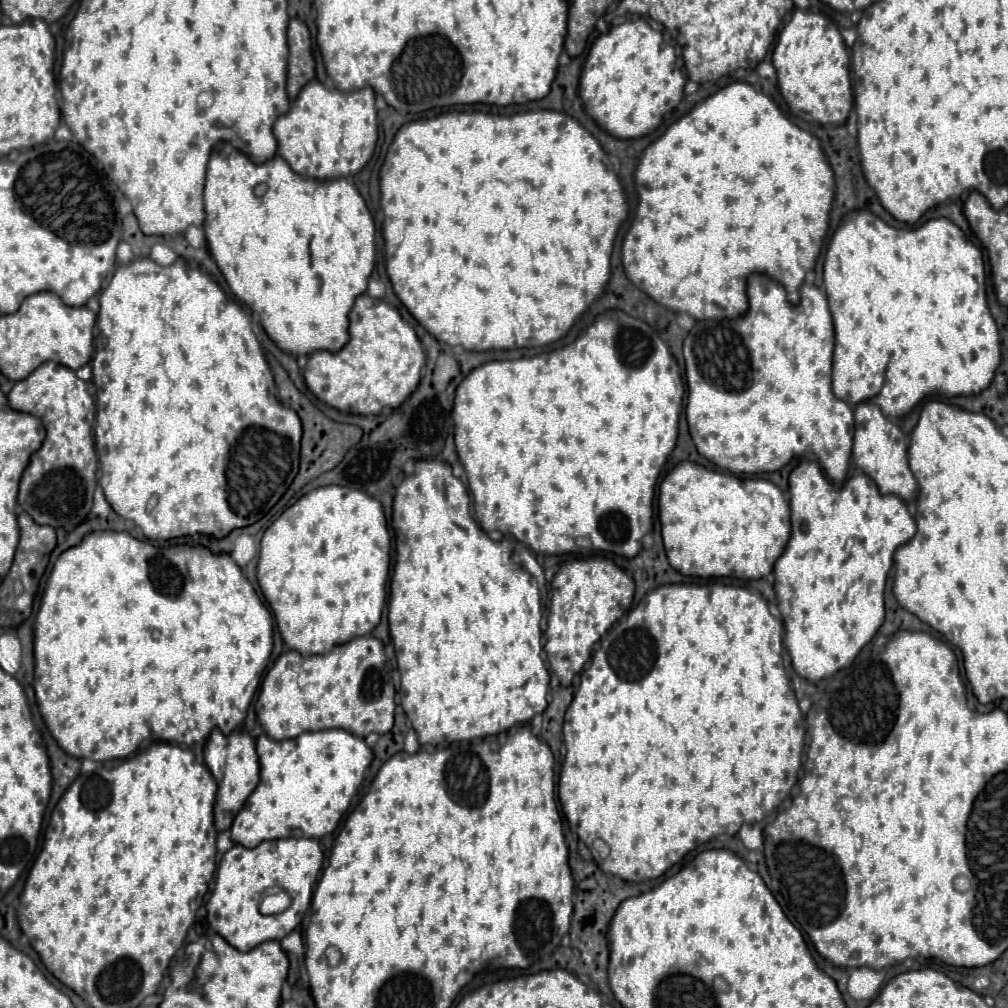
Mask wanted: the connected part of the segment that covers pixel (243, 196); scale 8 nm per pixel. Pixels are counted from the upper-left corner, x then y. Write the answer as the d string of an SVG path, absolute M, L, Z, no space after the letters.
M222 142L212 152L212 158L210 158L210 164L208 164L206 188L204 188L204 204L206 204L204 232L206 232L210 254L216 260L220 272L224 274L230 290L260 316L262 326L264 326L266 334L274 340L274 344L282 352L286 352L290 356L308 356L310 352L316 352L316 350L338 352L338 348L342 348L342 344L346 344L346 340L350 340L350 334L348 334L350 318L348 318L348 314L350 314L350 308L354 306L354 296L362 296L366 292L370 274L374 270L374 260L376 260L376 248L374 248L374 232L376 230L374 230L374 220L370 216L370 210L366 208L364 198L356 190L356 186L350 184L346 178L326 180L326 182L302 178L300 174L292 172L292 168L280 156L276 156L276 158L272 158L272 160L268 160L268 162L264 162L264 164L258 166L246 154L242 154L240 150L234 150L228 142Z

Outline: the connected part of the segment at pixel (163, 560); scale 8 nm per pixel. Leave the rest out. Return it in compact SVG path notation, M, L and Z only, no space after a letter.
M92 532L88 534L78 546L66 550L60 554L60 558L56 560L54 568L52 568L52 574L46 582L46 590L44 590L44 596L42 596L42 606L40 606L40 612L36 616L36 630L34 630L34 660L36 660L36 670L34 670L34 692L36 692L36 704L40 708L40 714L48 726L48 730L52 732L52 736L56 738L56 742L60 744L60 748L74 756L74 758L90 758L90 760L96 760L96 762L108 762L108 760L124 760L128 756L132 756L134 752L138 752L144 744L148 742L176 742L176 744L184 744L184 746L194 746L194 744L204 744L210 736L210 732L214 728L220 728L222 734L230 734L234 730L238 730L246 718L246 712L248 712L248 706L260 686L260 680L266 672L266 666L268 666L268 660L270 660L270 654L272 654L272 616L270 612L266 610L266 606L262 604L262 600L258 598L258 594L254 592L252 584L244 578L242 570L236 566L236 562L228 556L228 554L212 554L210 550L206 548L192 548L192 546L174 546L174 548L156 548L152 546L150 542L140 542L136 538L132 538L128 532Z

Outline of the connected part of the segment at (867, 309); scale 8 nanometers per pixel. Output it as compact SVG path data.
M860 210L860 212L854 212L850 218L844 218L842 226L832 236L832 242L826 250L826 260L824 260L824 286L826 286L826 294L828 294L828 304L830 304L832 314L836 310L836 348L834 348L834 370L832 370L834 394L850 406L858 406L862 402L874 402L880 406L880 410L888 418L902 418L914 406L918 406L924 398L930 398L930 396L940 396L940 398L974 396L974 394L980 394L982 390L986 390L992 384L996 370L1002 362L1002 344L1000 344L998 326L988 310L984 278L986 278L986 274L984 274L984 260L982 260L980 248L976 248L964 236L964 232L946 218L928 220L926 224L922 224L920 228L914 228L910 232L888 226L886 222L882 222L878 216L874 216L868 210Z

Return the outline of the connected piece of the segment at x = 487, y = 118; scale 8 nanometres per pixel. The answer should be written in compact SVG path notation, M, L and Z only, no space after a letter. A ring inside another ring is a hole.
M451 110L441 113L440 116L432 120L418 120L410 122L408 126L402 126L394 138L394 142L388 148L386 162L380 170L380 192L384 192L384 242L386 242L386 272L390 276L390 282L396 296L400 302L410 310L410 314L440 342L450 344L450 346L462 346L464 350L474 350L474 352L486 352L486 350L512 350L512 348L538 348L538 346L548 346L568 334L568 330L578 322L578 318L590 308L590 304L602 294L610 280L610 254L612 254L612 244L618 234L620 224L628 218L628 204L626 196L622 190L622 184L618 180L618 174L614 172L612 164L608 162L608 154L602 150L598 140L572 116L562 114L562 112L552 112L552 110L540 110L540 112L519 112L511 116L501 114L483 113L480 111L456 111Z

